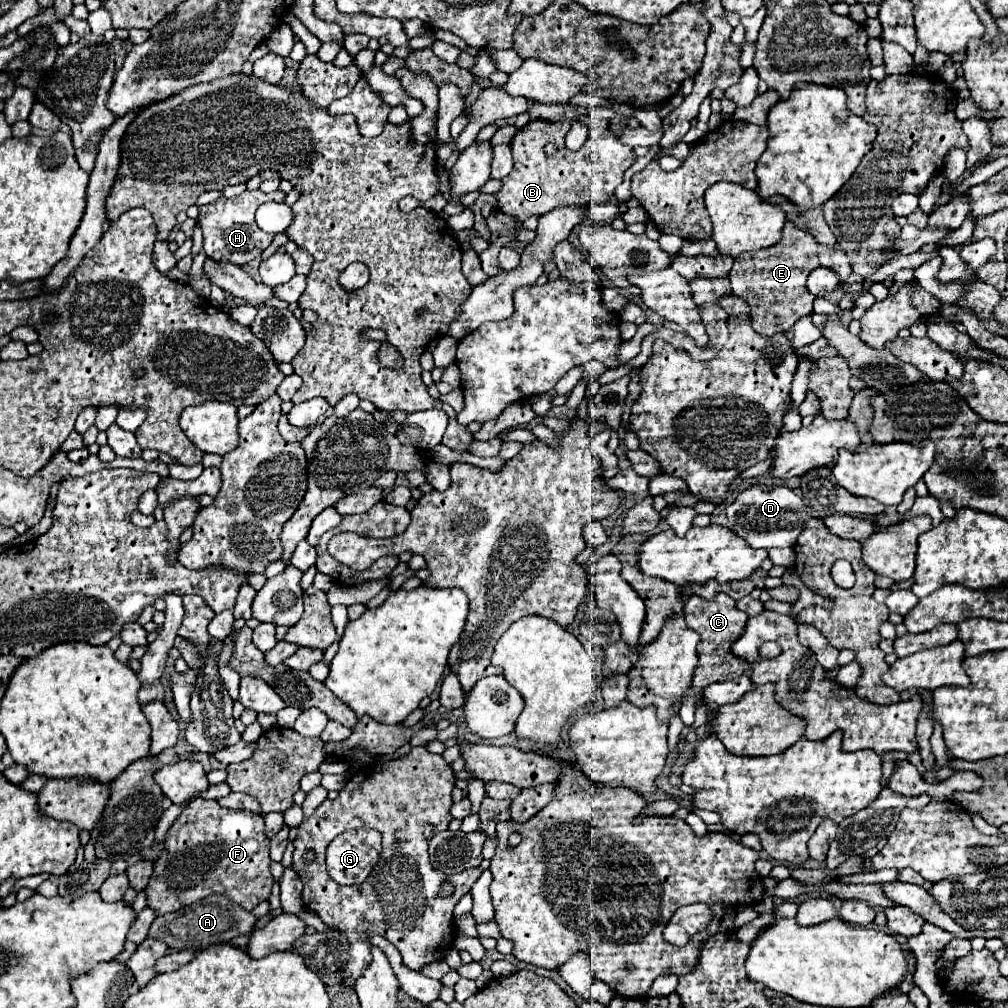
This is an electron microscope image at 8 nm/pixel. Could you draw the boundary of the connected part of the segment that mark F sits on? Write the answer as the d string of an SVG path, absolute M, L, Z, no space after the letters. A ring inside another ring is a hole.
M194 798L184 812L174 820L170 830L166 832L164 840L164 852L160 858L154 862L154 874L146 886L148 894L148 906L156 910L158 916L176 912L184 906L190 906L208 894L224 894L232 902L238 902L244 910L252 910L258 902L268 900L270 888L272 888L272 874L270 874L270 856L268 856L268 846L270 840L264 834L264 818L254 812L246 810L228 810L222 808L216 800L204 800L204 798ZM200 854L208 854L208 862L196 860Z

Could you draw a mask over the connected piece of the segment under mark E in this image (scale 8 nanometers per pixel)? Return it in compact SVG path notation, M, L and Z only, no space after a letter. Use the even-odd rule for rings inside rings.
M792 222L784 224L784 236L778 244L764 248L756 254L742 254L734 260L728 274L732 294L740 296L750 306L752 328L758 334L772 336L776 332L788 332L794 322L812 310L814 294L808 294L806 278L818 268L818 242L812 234L800 230Z

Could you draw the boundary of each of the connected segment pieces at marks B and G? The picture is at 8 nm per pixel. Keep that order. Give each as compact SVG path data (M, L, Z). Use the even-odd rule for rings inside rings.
M580 116L578 120L588 128L588 140L576 152L568 150L564 144L572 126L570 122L530 120L516 132L512 140L514 170L502 180L502 188L496 194L498 208L502 212L524 222L534 214L548 214L548 210L556 206L590 206L606 204L610 200L616 186L622 184L624 172L636 162L636 154L630 146L620 142L620 134L610 130L608 120L592 116ZM546 142L554 142L558 146L558 154L554 158L544 156Z
M346 830L328 846L328 872L338 884L362 884L376 864L378 854L380 834L376 830Z

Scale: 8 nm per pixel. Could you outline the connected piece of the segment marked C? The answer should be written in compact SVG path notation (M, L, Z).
M718 594L712 602L706 602L700 596L690 596L688 602L684 604L684 616L690 628L694 628L700 634L700 642L698 642L698 666L694 670L692 676L692 686L702 690L708 684L714 682L724 682L724 680L736 680L738 676L742 676L748 670L748 662L744 662L742 658L736 658L730 652L732 642L738 638L738 634L742 634L744 622L748 618L746 612L740 612L736 608L736 602L728 596L728 594Z

